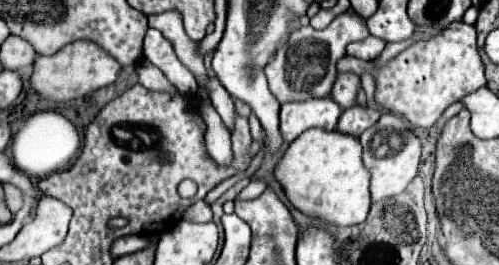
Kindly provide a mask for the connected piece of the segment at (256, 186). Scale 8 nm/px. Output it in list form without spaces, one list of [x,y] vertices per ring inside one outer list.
[[[252,181],[252,183],[248,183],[248,187],[244,187],[238,195],[236,195],[236,199],[256,199],[262,191],[266,189],[266,183],[264,181]]]

